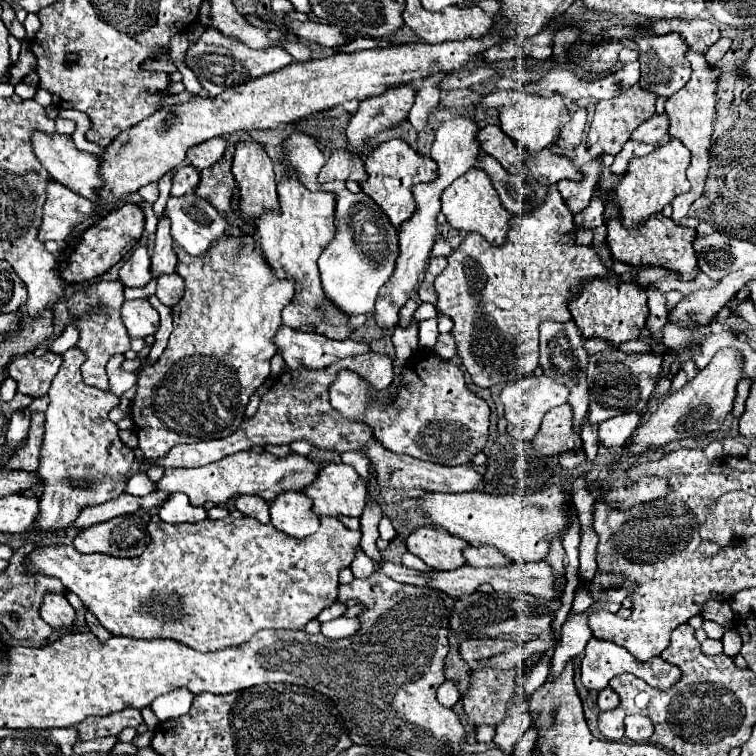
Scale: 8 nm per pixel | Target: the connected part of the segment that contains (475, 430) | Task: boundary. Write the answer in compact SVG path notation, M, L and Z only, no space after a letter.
M416 351L408 359L402 383L392 391L392 403L386 409L382 407L380 397L384 397L388 389L378 391L372 405L368 401L370 393L372 389L362 377L356 377L352 371L340 371L330 387L330 401L344 417L368 423L374 437L394 453L404 453L440 465L464 465L484 449L490 427L490 407L484 399L468 391L464 373L442 357Z

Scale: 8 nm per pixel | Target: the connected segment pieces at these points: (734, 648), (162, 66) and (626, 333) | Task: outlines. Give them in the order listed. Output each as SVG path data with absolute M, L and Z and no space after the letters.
M726 627L726 633L724 633L724 639L722 639L722 645L724 645L724 653L728 657L736 657L738 651L740 651L740 635L732 629L732 627Z
M146 60L142 67L146 70L151 71L158 71L158 72L165 72L171 74L177 71L177 68L174 64L169 61L162 61L162 60Z
M610 271L608 279L596 279L596 281L586 281L584 289L578 297L570 301L570 313L576 325L582 331L582 337L586 339L604 339L612 347L618 347L624 341L638 339L642 329L646 327L648 319L648 305L646 305L646 291L638 289L632 283L620 283L614 271Z

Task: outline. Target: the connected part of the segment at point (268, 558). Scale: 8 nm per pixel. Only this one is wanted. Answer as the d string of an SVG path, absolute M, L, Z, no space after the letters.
M226 517L226 519L216 519L216 521L206 519L206 521L200 521L200 523L194 523L194 525L190 525L190 523L170 525L170 523L158 521L158 523L148 523L146 530L150 536L150 543L140 557L118 559L118 557L112 557L112 555L84 555L84 553L76 551L74 545L38 547L36 553L32 553L32 557L28 557L28 569L36 569L36 573L58 577L68 591L72 591L80 597L84 607L90 609L98 617L100 625L106 627L112 635L134 637L134 639L174 639L174 641L184 643L184 645L188 645L196 651L218 651L218 649L226 649L226 647L232 647L232 645L246 643L260 629L304 629L308 621L316 619L322 609L326 609L328 605L332 605L336 601L336 597L338 597L338 571L342 567L348 567L352 557L354 557L354 543L352 543L350 537L360 537L358 531L344 527L334 517L320 517L320 529L314 535L308 535L304 539L288 537L288 535L280 533L278 529L272 529L272 525L260 525L252 517L242 517L242 519Z

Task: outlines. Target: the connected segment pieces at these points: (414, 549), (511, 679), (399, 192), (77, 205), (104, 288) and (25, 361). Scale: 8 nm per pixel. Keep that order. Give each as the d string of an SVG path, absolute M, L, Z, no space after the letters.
M420 527L406 539L406 547L432 569L448 571L466 563L462 551L470 545L444 529Z
M532 655L526 659L524 667L510 669L510 671L496 671L496 669L482 669L474 671L470 677L470 689L462 697L462 705L466 717L472 725L500 725L506 715L506 707L512 701L516 691L516 677L522 671L534 667L540 655Z
M392 139L382 143L368 159L366 159L366 173L368 179L360 185L362 191L376 201L376 205L388 215L392 225L398 229L404 221L412 217L416 211L416 203L412 197L412 187L418 183L430 183L438 177L436 163L430 157L418 155L408 143L400 139Z
M50 181L48 183L48 199L44 203L44 217L38 231L40 241L58 241L64 243L72 231L84 223L86 219L96 213L96 205L84 197L76 197L70 189L64 189L64 185Z
M94 281L92 287L88 287L86 291L78 291L74 293L66 305L72 313L76 313L76 321L82 327L82 335L78 341L78 347L84 349L84 353L88 355L86 363L84 363L84 383L102 391L108 391L108 377L106 377L106 361L116 355L116 353L126 353L130 349L130 337L126 333L126 327L122 323L120 317L120 307L124 303L124 283L120 281Z
M48 351L42 357L36 357L34 353L24 353L12 359L10 377L18 381L20 393L40 397L48 393L50 383L56 377L60 365L62 365L62 357L52 351Z

